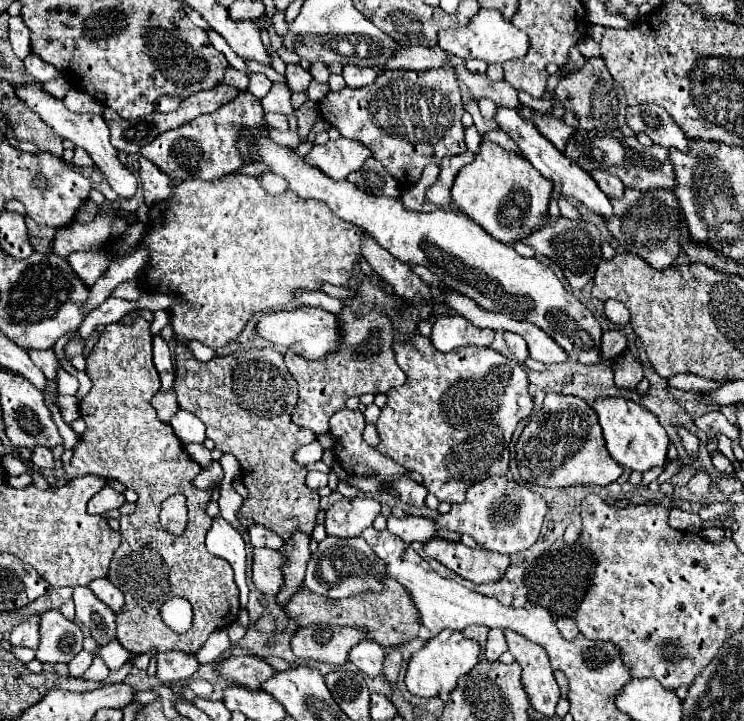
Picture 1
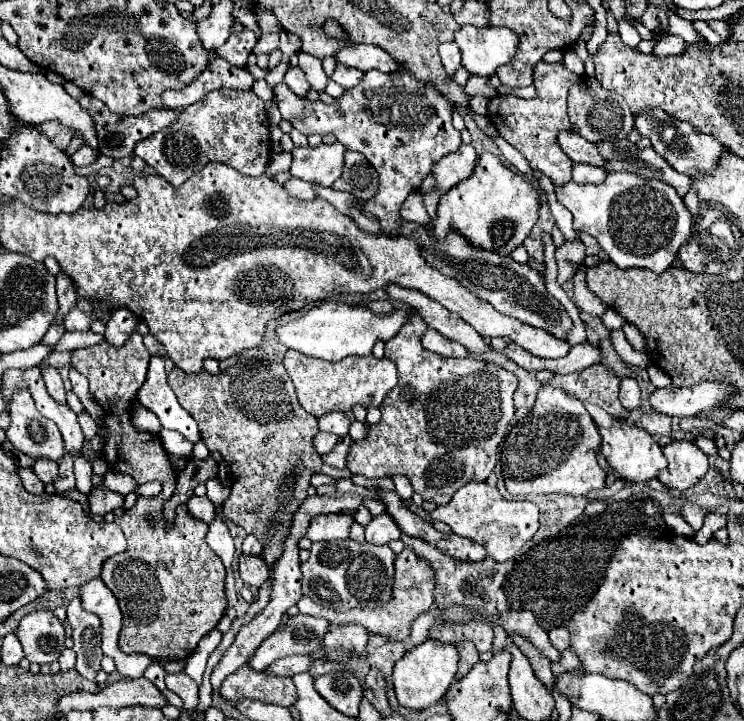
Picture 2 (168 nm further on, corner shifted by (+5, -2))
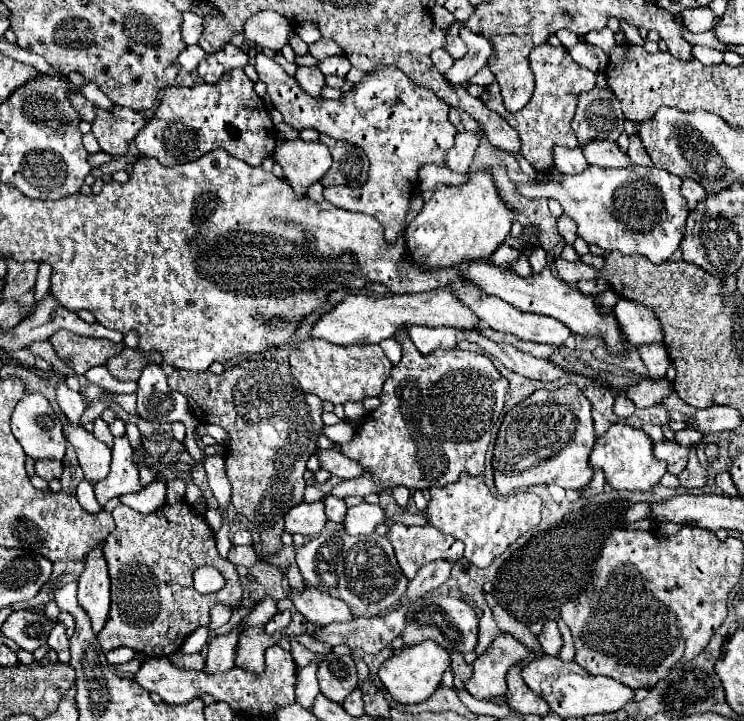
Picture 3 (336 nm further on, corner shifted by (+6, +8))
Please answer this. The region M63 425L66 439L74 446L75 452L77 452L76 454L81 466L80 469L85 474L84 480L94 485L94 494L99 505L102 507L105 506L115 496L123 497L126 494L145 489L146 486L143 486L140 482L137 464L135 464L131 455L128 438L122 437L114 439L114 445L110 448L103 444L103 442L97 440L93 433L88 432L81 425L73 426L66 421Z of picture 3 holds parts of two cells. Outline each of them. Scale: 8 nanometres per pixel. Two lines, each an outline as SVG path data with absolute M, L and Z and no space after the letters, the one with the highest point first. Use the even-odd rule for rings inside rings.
M64 422L64 435L74 446L80 469L83 470L84 480L95 485L103 480L110 471L112 449L95 438L93 433L80 426Z
M128 438L114 439L109 475L94 485L94 494L102 507L113 497L145 489L140 482L137 464L131 455Z

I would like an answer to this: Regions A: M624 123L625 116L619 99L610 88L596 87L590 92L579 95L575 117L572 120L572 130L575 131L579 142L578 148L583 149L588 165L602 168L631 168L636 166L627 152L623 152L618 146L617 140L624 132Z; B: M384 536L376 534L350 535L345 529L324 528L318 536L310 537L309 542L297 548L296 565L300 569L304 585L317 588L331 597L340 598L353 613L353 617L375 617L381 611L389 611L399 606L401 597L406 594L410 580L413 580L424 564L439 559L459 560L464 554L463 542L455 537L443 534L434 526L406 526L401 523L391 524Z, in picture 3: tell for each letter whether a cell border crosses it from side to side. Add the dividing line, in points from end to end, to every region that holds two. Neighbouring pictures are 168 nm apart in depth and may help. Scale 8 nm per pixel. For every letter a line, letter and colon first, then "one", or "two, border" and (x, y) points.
A: two, border (616, 141), (608, 139), (589, 141), (583, 148)
B: two, border (386, 536), (392, 546), (398, 566), (409, 580)

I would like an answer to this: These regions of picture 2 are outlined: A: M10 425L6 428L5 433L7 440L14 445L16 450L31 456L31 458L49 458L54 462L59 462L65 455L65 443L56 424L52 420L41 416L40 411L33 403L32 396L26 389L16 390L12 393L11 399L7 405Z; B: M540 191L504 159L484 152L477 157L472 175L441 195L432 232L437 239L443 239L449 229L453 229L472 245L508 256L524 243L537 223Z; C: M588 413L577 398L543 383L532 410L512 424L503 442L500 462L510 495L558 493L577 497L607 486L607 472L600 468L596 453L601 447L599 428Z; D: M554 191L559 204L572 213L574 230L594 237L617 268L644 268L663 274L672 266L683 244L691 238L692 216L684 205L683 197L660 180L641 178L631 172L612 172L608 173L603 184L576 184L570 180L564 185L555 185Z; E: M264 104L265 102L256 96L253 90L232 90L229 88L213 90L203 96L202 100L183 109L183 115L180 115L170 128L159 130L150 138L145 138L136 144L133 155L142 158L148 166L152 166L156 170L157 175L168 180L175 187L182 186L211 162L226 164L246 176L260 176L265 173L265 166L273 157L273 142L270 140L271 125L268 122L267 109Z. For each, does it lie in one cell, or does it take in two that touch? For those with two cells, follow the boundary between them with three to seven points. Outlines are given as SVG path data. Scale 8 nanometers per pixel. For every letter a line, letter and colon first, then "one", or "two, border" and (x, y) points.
A: one
B: one
C: one
D: one
E: one

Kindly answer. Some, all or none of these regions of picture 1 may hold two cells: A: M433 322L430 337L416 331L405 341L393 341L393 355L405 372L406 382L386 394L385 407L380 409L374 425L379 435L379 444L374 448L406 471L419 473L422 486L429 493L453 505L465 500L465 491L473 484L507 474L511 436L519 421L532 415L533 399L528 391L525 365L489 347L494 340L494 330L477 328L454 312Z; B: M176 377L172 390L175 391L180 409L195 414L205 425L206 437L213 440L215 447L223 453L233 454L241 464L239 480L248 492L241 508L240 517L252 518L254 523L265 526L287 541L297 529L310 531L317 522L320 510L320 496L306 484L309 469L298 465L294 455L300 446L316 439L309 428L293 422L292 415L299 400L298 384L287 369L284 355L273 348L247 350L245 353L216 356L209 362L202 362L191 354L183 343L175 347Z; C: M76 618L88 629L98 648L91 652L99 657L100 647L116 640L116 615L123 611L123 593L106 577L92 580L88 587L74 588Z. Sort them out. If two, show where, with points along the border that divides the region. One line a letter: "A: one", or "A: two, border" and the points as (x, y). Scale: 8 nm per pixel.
A: two, border (430, 337), (432, 344), (441, 352), (451, 351), (456, 347), (464, 345), (488, 347)
B: one
C: two, border (88, 586), (90, 591), (115, 615)

